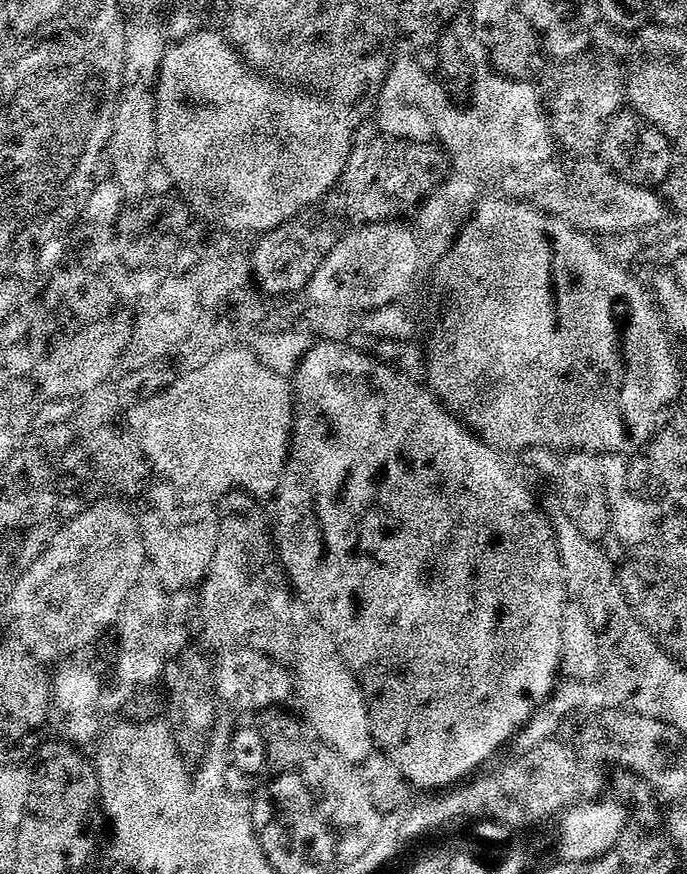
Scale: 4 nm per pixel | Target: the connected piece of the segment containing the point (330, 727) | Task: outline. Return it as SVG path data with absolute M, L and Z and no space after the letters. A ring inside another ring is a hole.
M309 619L308 625L299 629L296 637L296 651L294 653L294 676L298 681L298 692L308 699L308 708L312 711L312 724L321 741L329 744L334 750L347 758L351 764L363 766L374 755L374 739L372 736L372 713L368 703L368 697L364 691L364 685L349 668L344 656L340 653L338 642L332 631L319 620Z

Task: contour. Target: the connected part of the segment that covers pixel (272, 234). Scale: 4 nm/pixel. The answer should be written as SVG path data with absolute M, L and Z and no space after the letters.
M304 218L287 220L257 239L252 250L252 264L269 292L307 289L308 283L314 278L312 270L318 270L318 266L322 266L322 262L332 253L337 239L337 233L332 233L328 228L315 228L314 225L307 224Z

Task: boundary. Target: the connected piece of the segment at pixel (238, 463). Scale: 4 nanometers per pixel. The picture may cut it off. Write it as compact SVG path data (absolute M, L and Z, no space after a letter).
M226 347L205 359L200 367L185 371L181 380L173 379L163 390L152 394L144 404L144 417L140 420L142 447L148 453L149 465L155 471L157 468L165 481L203 485L216 494L243 490L257 498L275 497L290 459L294 388L285 377L267 368L255 351L236 347Z

